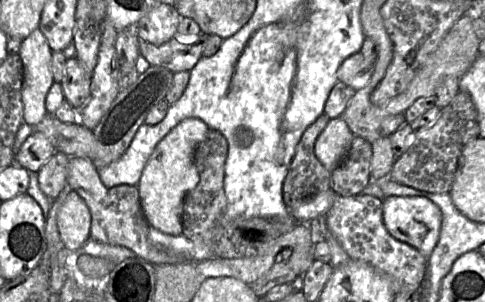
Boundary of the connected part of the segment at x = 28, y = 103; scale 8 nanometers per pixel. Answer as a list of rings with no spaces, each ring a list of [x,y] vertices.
[[[39,28],[22,40],[19,55],[23,64],[23,123],[37,125],[48,114],[45,100],[54,82],[51,73],[52,53]]]

